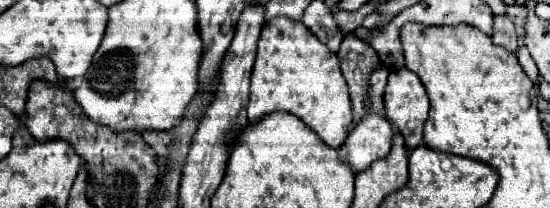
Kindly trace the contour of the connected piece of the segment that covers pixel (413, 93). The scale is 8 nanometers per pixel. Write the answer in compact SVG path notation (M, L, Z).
M391 71L385 89L385 115L403 133L409 149L423 143L423 125L429 117L429 97L413 71Z

